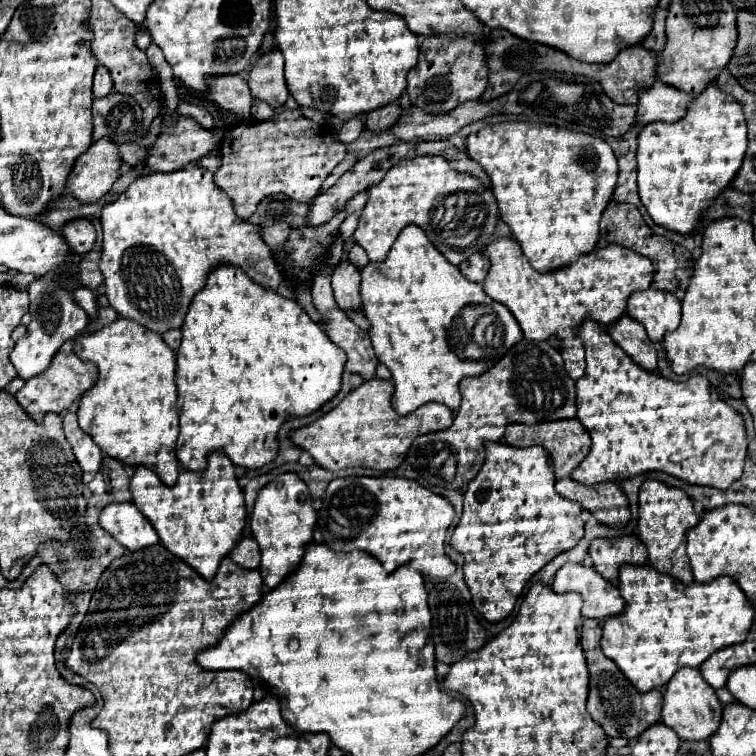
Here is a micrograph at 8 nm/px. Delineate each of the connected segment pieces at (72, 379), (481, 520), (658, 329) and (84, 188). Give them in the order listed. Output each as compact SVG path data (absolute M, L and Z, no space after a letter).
M67 341L59 349L59 353L53 357L49 369L43 371L41 375L33 377L31 381L27 381L25 387L21 391L17 391L15 399L29 413L31 419L35 419L35 421L41 423L43 415L47 415L47 413L67 413L69 405L73 401L77 401L85 391L89 391L95 385L95 379L97 379L97 367L93 363L81 361L75 355L73 341Z
M485 443L487 461L483 463L479 475L467 485L463 497L463 515L453 529L451 547L465 557L463 573L465 583L471 591L475 609L489 621L497 623L511 615L517 597L521 595L525 583L543 569L559 553L573 549L583 539L583 519L581 505L577 501L563 499L555 491L555 471L551 457L543 447L517 449L505 443Z
M649 287L647 291L633 293L627 301L627 315L637 319L653 343L663 341L667 331L679 327L681 301L675 295Z
M99 139L77 159L67 181L67 189L79 201L95 203L111 191L113 183L119 179L119 167L119 145L109 139Z

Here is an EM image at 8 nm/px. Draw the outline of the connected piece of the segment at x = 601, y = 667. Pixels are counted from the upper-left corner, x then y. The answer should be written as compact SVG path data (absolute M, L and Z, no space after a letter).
M585 619L589 621L589 627L583 627L581 633L581 643L587 655L587 665L591 673L591 689L589 689L589 699L587 699L587 711L591 717L601 723L605 733L609 737L625 737L625 739L637 739L637 735L643 733L643 729L655 725L661 721L661 707L663 707L663 695L659 689L653 689L649 693L639 693L615 667L611 659L607 659L601 651L601 625L595 619Z

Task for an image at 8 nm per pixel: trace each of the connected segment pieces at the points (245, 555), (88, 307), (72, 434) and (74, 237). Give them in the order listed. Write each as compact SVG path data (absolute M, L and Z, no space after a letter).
M245 537L239 541L239 545L231 551L229 557L241 567L257 569L259 561L261 561L261 551L259 551L259 545L255 543L253 537Z
M79 287L79 289L73 291L73 297L75 297L75 301L77 301L91 317L95 317L95 313L97 313L97 303L95 303L95 295L93 295L89 289Z
M67 413L63 417L63 429L65 429L65 437L73 447L73 453L81 465L83 471L87 473L97 473L101 467L101 459L103 453L101 449L91 441L91 437L81 431L79 423L77 423L77 415L75 413Z
M75 219L63 227L63 235L71 249L79 255L85 255L95 245L95 227L89 219Z

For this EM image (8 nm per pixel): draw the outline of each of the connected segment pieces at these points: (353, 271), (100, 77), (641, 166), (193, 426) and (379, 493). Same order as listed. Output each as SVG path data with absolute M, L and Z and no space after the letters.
M351 261L339 263L331 275L333 293L337 307L341 311L361 311L361 299L359 299L359 267Z
M99 65L95 71L95 83L93 83L93 95L95 97L105 97L113 91L113 79L111 73L107 71L107 67Z
M711 83L697 95L687 115L677 123L649 123L639 133L637 183L641 203L651 219L679 235L701 231L705 211L719 191L725 191L747 151L747 123L743 107Z
M223 265L217 267L209 273L207 285L193 297L193 303L187 311L185 317L185 325L181 329L183 333L183 341L177 353L177 411L179 411L179 439L177 439L177 459L179 463L187 469L187 471L205 471L207 469L207 455L209 451L223 451L235 465L245 467L245 469L259 469L267 463L271 463L277 453L279 453L279 429L281 425L287 421L287 417L305 417L311 415L313 411L321 409L327 401L331 401L339 389L341 389L341 377L343 377L343 367L345 367L345 353L343 349L339 349L329 337L327 333L309 319L309 315L297 305L297 301L287 299L275 291L263 289L261 285L257 287L257 283L253 283L241 269L231 267L231 265Z
M403 477L335 479L329 483L317 515L321 539L331 551L367 551L381 561L387 573L401 565L413 565L421 575L431 577L449 577L455 573L455 563L445 555L445 535L455 511L445 497L435 495L417 481Z

